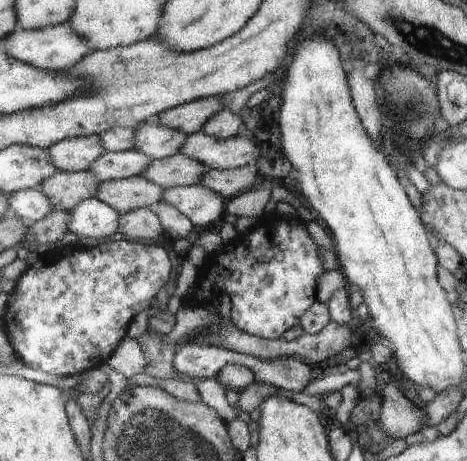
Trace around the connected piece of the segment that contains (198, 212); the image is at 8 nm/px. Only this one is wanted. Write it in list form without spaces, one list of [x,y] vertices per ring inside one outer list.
[[[204,184],[169,188],[164,200],[186,212],[195,224],[211,229],[216,229],[227,213],[224,194]]]

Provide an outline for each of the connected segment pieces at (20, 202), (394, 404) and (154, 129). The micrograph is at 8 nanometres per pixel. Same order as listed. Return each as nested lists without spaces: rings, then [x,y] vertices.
[[[28,189],[15,192],[10,196],[12,212],[16,212],[20,218],[26,219],[31,224],[48,218],[54,212],[54,202],[42,189]]]
[[[386,381],[383,389],[383,409],[380,410],[380,426],[392,434],[394,439],[406,438],[409,434],[420,433],[426,427],[424,408],[416,406],[398,388],[397,384]]]
[[[150,122],[136,129],[136,148],[155,160],[182,154],[192,134]]]

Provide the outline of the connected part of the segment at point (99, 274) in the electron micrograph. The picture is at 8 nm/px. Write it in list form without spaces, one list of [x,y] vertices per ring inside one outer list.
[[[119,236],[112,240],[103,240],[94,248],[86,248],[77,244],[57,247],[40,255],[39,259],[33,265],[27,267],[20,276],[16,288],[11,294],[12,300],[10,300],[8,316],[4,320],[4,330],[7,332],[8,340],[14,348],[14,352],[22,356],[22,361],[27,366],[50,374],[59,374],[60,376],[74,376],[74,374],[82,374],[82,372],[88,373],[90,370],[96,370],[98,366],[103,366],[112,358],[112,354],[116,352],[118,346],[128,336],[132,320],[140,312],[148,310],[153,305],[160,292],[168,286],[170,280],[172,280],[172,258],[170,258],[168,250],[162,246],[142,244],[142,242],[130,241]]]

